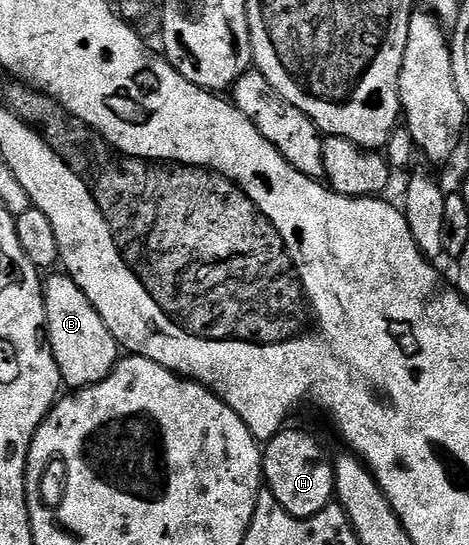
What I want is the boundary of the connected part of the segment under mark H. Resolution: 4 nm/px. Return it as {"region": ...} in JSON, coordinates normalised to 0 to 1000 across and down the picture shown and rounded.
{"region":[[[606,787],[593,798],[567,807],[561,829],[561,884],[567,899],[591,912],[599,934],[608,934],[625,949],[635,952],[657,952],[670,945],[680,945],[684,934],[708,928],[714,908],[714,851],[708,837],[697,837],[689,829],[689,820],[663,798],[652,798],[646,791],[618,791]]]}

